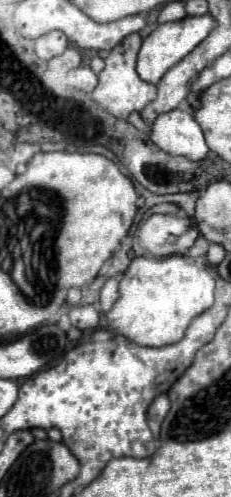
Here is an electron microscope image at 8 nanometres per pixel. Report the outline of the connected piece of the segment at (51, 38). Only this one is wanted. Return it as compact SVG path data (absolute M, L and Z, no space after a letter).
M49 32L41 38L37 38L35 46L43 46L43 60L51 60L69 46L69 40L67 40L67 36L63 36L63 32Z

